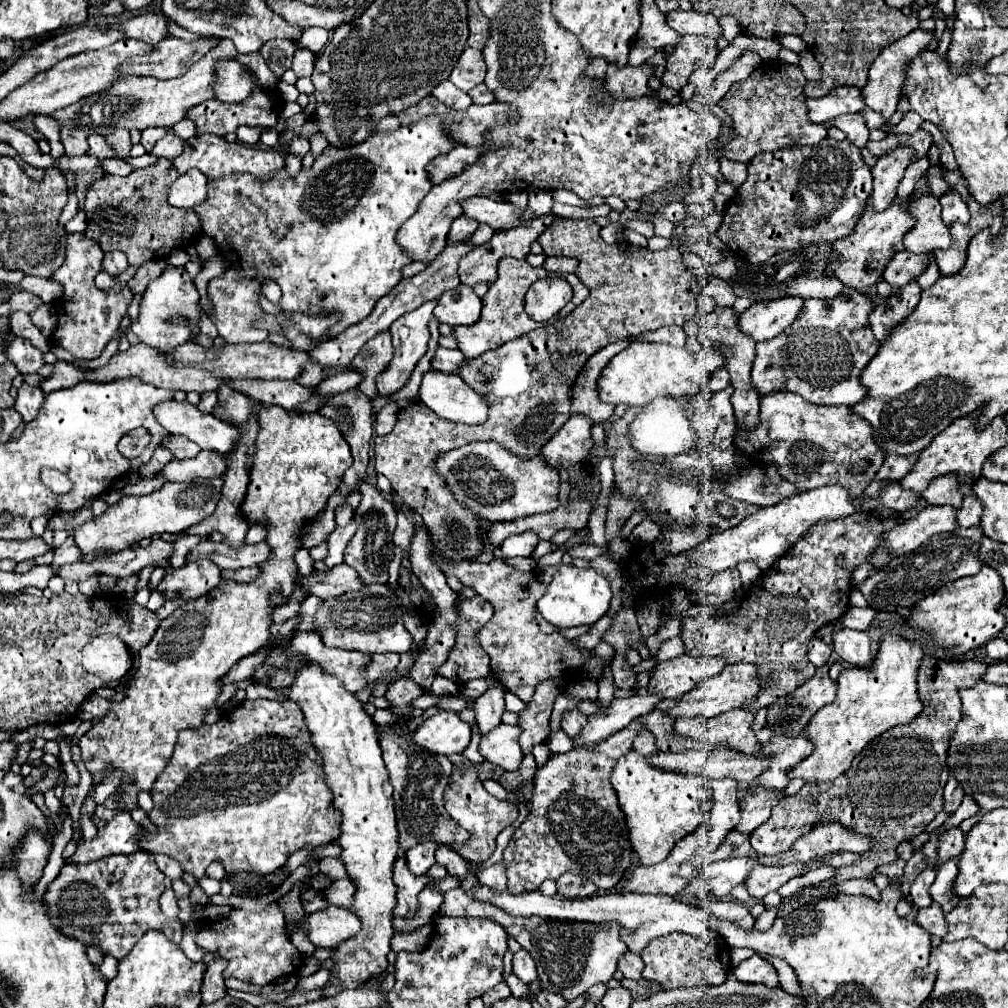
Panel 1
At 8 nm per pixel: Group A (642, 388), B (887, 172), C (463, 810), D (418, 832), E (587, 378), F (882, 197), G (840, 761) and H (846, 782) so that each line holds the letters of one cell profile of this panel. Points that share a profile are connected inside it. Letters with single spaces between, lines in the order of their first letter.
A
B F
C
D
E
G
H

